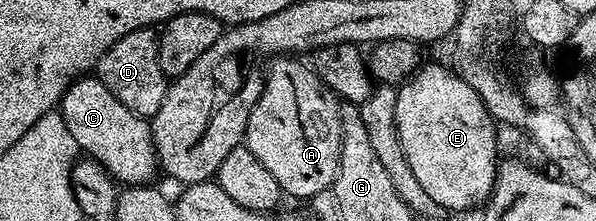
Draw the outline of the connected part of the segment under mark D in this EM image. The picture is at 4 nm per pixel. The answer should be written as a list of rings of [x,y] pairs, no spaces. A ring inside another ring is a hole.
[[[148,28],[121,36],[121,40],[117,40],[117,44],[113,44],[113,48],[109,48],[105,56],[101,56],[97,76],[101,84],[105,84],[105,88],[109,88],[109,92],[113,92],[113,96],[117,96],[117,100],[121,100],[125,108],[129,108],[129,112],[148,120],[154,118],[157,108],[161,108],[165,100],[169,85],[168,76],[161,72],[159,63],[158,33]]]

